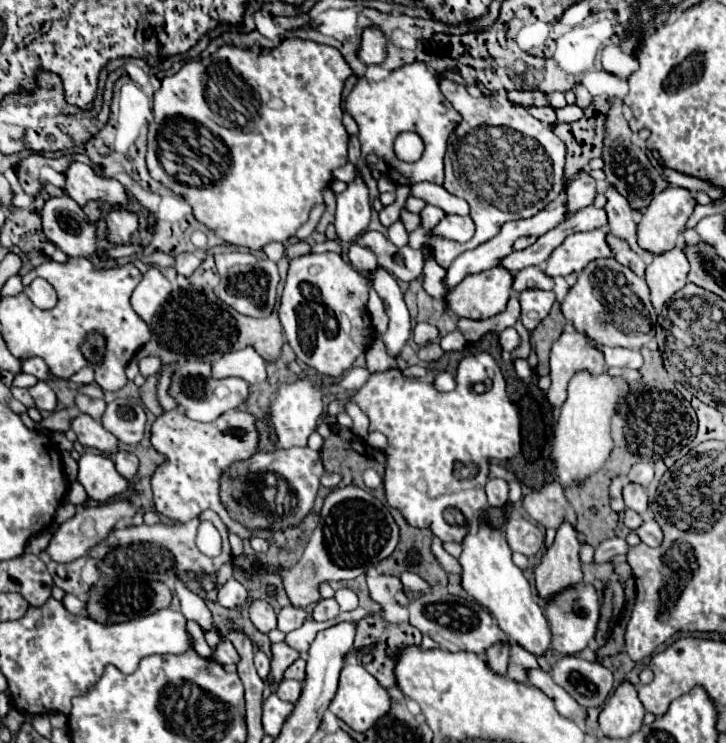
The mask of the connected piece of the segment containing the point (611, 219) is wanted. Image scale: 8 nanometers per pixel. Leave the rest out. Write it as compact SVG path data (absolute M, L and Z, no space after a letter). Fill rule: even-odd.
M614 188L606 190L608 196L608 204L606 204L606 212L608 212L608 228L614 236L620 236L624 242L628 242L628 246L642 258L646 258L646 262L652 260L652 252L640 248L636 244L636 218L634 218L634 210L630 208L628 200L624 196L620 196Z

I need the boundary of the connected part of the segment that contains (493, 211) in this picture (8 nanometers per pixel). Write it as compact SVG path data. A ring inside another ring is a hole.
M440 78L440 90L456 110L466 112L466 120L462 120L462 126L458 126L450 138L444 188L454 196L470 198L470 218L476 226L476 234L466 244L432 236L430 230L442 220L444 212L428 204L420 212L420 228L410 234L410 246L422 248L426 242L432 242L434 260L442 268L448 268L464 250L472 250L494 238L506 222L534 216L562 192L566 148L550 126L532 118L526 108L508 102L504 94L472 98L464 84L456 84L448 78Z

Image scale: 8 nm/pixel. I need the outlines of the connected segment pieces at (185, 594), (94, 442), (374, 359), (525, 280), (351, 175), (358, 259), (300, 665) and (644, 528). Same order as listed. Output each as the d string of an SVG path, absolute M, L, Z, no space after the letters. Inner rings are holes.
M178 578L176 584L174 584L174 590L176 590L176 596L180 598L180 612L182 612L188 620L194 620L194 622L202 628L202 632L210 632L210 630L212 630L212 632L216 632L216 634L220 636L220 640L226 640L226 638L220 634L220 630L216 628L216 624L214 624L214 620L212 620L212 612L210 612L210 608L206 606L206 602L204 602L198 594L190 592L184 580Z
M78 414L78 418L72 420L72 430L76 432L78 442L84 448L94 448L100 454L118 452L116 436L112 436L108 430L104 430L100 420L94 420L94 418L86 416L86 414Z
M374 340L372 346L366 350L366 364L370 372L384 372L388 368L396 368L396 360L386 354L382 340Z
M532 266L532 268L524 268L520 272L514 274L514 290L522 292L522 290L552 290L554 286L554 278L550 278L544 268L540 266Z
M348 162L348 164L344 164L342 168L336 168L336 170L334 170L334 178L350 184L352 180L356 180L356 170L354 170L354 166Z
M354 242L354 244L350 244L350 248L348 248L348 258L350 258L352 266L354 266L358 272L362 272L362 274L378 266L374 252L372 252L372 250L368 250L368 248L358 246L356 242Z
M300 658L300 660L296 660L288 670L286 670L286 674L284 674L284 678L294 678L294 680L304 680L306 678L306 672L304 672L304 668L306 668L306 662Z
M646 520L646 522L636 530L636 534L640 536L640 540L642 540L644 544L648 544L648 546L652 546L652 548L656 548L656 546L662 544L662 530L660 530L660 526L658 526L656 520Z

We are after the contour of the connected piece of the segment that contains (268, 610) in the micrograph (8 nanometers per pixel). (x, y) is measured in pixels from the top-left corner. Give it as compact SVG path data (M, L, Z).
M254 600L252 602L250 618L262 634L268 634L270 630L276 630L276 612L272 610L272 606L266 600Z

